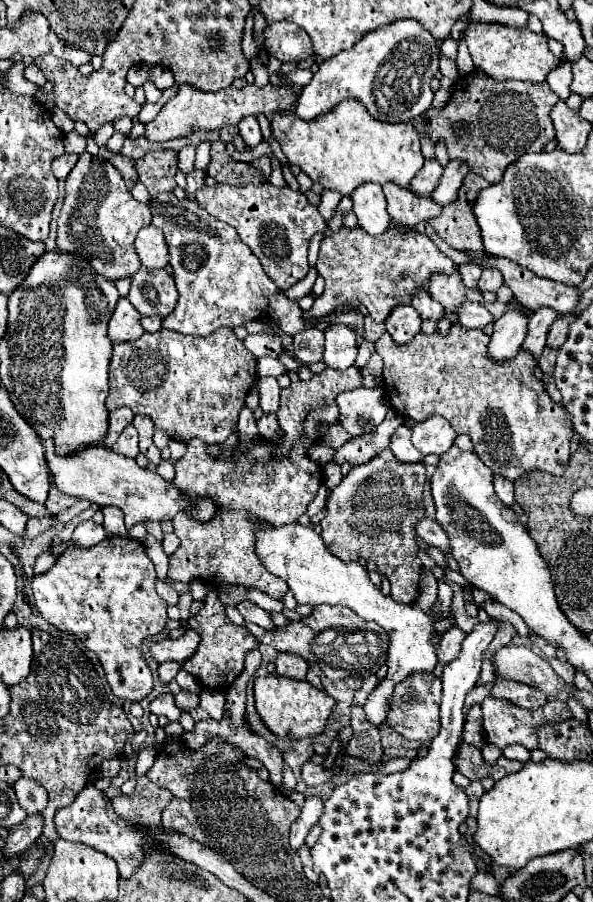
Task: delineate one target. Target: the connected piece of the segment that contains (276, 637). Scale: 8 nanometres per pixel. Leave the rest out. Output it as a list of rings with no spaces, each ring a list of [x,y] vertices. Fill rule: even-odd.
[[[320,604],[312,610],[310,616],[274,630],[264,630],[256,624],[246,624],[246,628],[260,644],[268,644],[280,652],[294,652],[308,664],[316,664],[320,672],[332,682],[344,680],[346,676],[366,680],[386,662],[388,634],[374,622],[364,622],[352,610],[342,606]]]

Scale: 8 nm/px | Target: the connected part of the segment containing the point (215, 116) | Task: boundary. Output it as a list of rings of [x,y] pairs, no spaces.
[[[270,82],[266,86],[256,86],[256,84],[246,84],[244,88],[228,86],[216,92],[202,92],[198,88],[188,88],[188,84],[180,84],[178,94],[164,104],[164,108],[152,122],[146,124],[146,136],[150,140],[170,140],[186,136],[194,128],[206,128],[206,130],[222,128],[226,124],[238,124],[242,118],[252,114],[270,116],[274,110],[294,108],[296,100],[298,94],[292,86],[274,86]]]

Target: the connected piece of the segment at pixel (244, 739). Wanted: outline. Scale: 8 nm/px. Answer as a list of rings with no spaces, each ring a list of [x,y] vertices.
[[[250,650],[246,654],[246,664],[244,664],[244,670],[240,674],[240,678],[236,678],[236,682],[230,686],[228,690],[228,696],[226,696],[226,704],[224,704],[224,716],[220,720],[214,720],[214,718],[208,718],[208,720],[202,720],[202,722],[196,722],[196,728],[192,732],[184,732],[180,738],[184,740],[186,746],[190,748],[202,748],[210,738],[214,736],[220,736],[224,738],[226,742],[234,744],[234,746],[240,746],[250,758],[258,758],[262,760],[262,764],[266,766],[266,770],[270,772],[272,776],[272,784],[274,786],[280,786],[282,784],[282,752],[278,746],[270,744],[266,738],[262,738],[260,734],[256,734],[250,726],[248,726],[248,720],[246,720],[246,682],[254,676],[254,672],[260,668],[262,664],[262,656],[260,656],[260,650]]]

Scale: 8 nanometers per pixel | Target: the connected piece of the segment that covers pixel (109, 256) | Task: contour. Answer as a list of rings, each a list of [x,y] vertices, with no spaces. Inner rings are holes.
[[[80,154],[80,160],[66,178],[66,198],[58,218],[58,252],[84,256],[92,262],[94,270],[108,280],[126,278],[140,268],[134,238],[138,230],[148,224],[148,204],[132,198],[122,174],[100,156]]]

